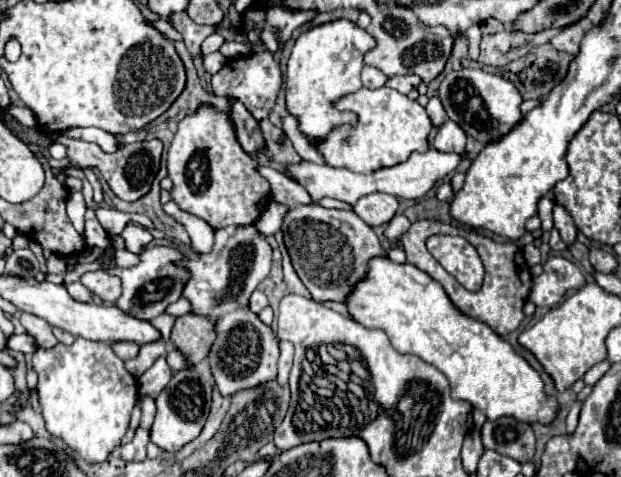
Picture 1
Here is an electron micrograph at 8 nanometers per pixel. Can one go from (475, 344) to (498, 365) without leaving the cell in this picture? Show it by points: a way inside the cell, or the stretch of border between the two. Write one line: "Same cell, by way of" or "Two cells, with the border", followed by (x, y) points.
Same cell, by way of (486, 357)

